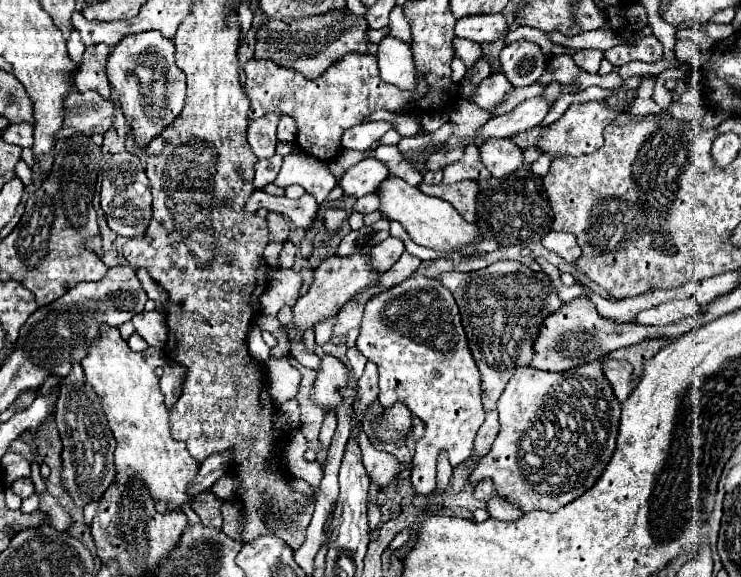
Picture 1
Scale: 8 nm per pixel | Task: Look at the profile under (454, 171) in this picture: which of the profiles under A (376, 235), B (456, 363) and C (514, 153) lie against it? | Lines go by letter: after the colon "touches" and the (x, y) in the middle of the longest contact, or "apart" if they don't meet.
A: apart
B: apart
C: touches (483, 163)

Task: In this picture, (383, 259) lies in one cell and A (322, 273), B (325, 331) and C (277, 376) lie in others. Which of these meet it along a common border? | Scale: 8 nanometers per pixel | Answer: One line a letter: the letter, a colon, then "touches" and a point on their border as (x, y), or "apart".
A: touches (374, 265)
B: apart
C: apart

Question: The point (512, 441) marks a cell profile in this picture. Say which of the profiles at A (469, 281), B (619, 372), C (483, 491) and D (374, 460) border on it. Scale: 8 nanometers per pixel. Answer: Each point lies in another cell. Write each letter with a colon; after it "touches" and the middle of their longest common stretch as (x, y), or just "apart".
A: touches (497, 409)
B: touches (609, 383)
C: touches (491, 480)
D: apart

